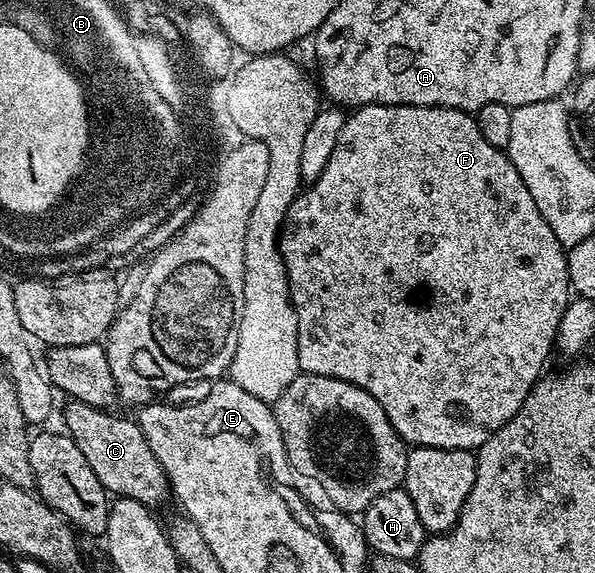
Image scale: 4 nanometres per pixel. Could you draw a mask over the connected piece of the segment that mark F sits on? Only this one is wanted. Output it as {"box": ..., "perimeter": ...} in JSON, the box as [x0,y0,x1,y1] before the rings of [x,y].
{"box":[279,105,573,451],"perimeter":[[[436,105],[358,106],[348,116],[345,127],[341,127],[337,147],[333,151],[333,155],[329,155],[329,163],[325,163],[325,171],[321,171],[319,178],[310,182],[289,207],[287,226],[279,243],[279,251],[283,254],[283,262],[287,268],[287,281],[291,285],[291,302],[297,315],[297,359],[299,360],[300,370],[313,375],[325,375],[333,379],[341,379],[345,383],[353,383],[357,387],[361,387],[361,391],[373,395],[373,399],[377,399],[377,403],[381,403],[381,411],[385,411],[385,415],[389,415],[389,423],[393,423],[393,431],[397,431],[397,435],[402,441],[407,442],[408,446],[411,447],[424,445],[425,447],[437,447],[438,449],[470,449],[475,451],[478,450],[480,445],[485,444],[501,426],[509,423],[509,419],[513,419],[513,415],[517,415],[521,403],[525,403],[529,391],[544,372],[543,364],[546,363],[551,349],[553,353],[556,348],[559,324],[565,315],[569,298],[573,293],[571,280],[567,277],[568,250],[558,241],[550,229],[549,223],[542,218],[541,212],[537,209],[537,204],[534,203],[533,196],[529,193],[529,188],[526,187],[521,175],[518,174],[517,167],[514,166],[504,150],[493,147],[493,143],[489,143],[489,139],[485,139],[481,135],[481,127],[477,127],[475,118],[470,112],[461,109],[442,109]]]}

